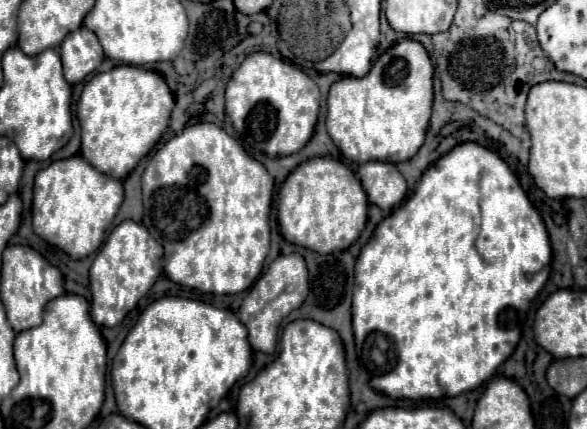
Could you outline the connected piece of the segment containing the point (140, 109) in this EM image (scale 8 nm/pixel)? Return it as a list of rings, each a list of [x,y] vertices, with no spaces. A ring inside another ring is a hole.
[[[120,64],[110,72],[96,74],[82,90],[76,104],[76,118],[80,122],[80,156],[96,170],[124,180],[134,166],[144,158],[168,128],[175,105],[168,84],[156,72],[136,66]]]

